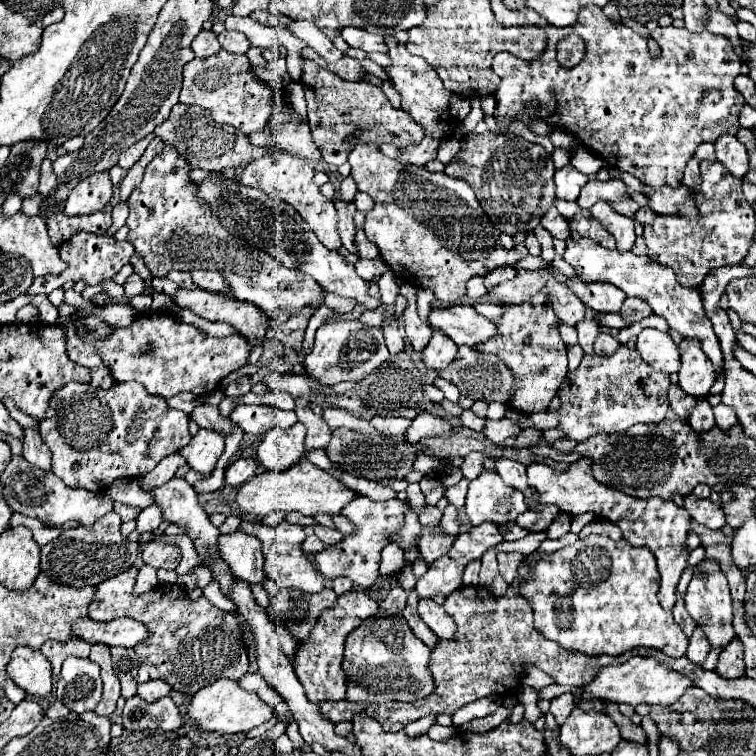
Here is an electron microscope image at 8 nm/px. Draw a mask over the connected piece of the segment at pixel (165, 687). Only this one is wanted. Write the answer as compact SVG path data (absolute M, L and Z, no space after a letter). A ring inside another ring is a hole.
M146 681L146 683L140 683L138 685L138 697L142 697L144 701L156 701L164 695L170 693L170 685L166 681Z

